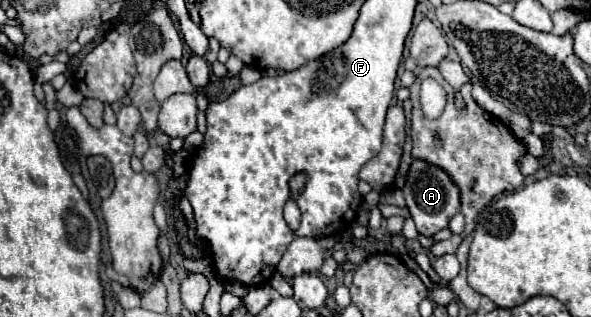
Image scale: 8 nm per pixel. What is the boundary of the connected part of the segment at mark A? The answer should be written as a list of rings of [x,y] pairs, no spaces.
[[[416,159],[412,163],[410,173],[408,173],[408,181],[406,181],[402,191],[404,191],[406,207],[408,207],[414,223],[416,223],[416,229],[424,235],[434,235],[440,229],[448,227],[448,221],[460,211],[458,187],[450,181],[450,177],[442,169],[428,165],[426,161]]]

